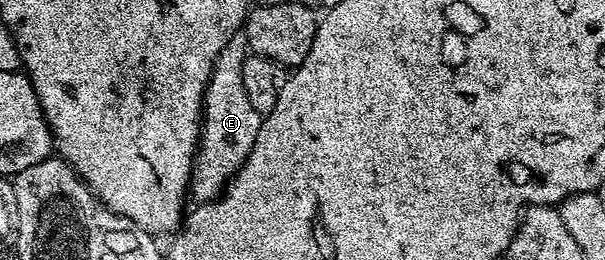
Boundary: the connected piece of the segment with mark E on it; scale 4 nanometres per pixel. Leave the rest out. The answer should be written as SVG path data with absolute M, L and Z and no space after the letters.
M237 33L217 53L215 64L211 70L211 76L207 82L207 90L203 92L203 113L199 129L199 145L195 153L195 164L191 166L191 182L189 184L190 198L199 203L210 203L224 194L225 188L235 174L241 169L241 165L249 157L253 149L253 141L257 141L261 117L253 104L249 102L249 93L245 93L245 81L243 80L243 62L247 60L249 48L247 36Z

